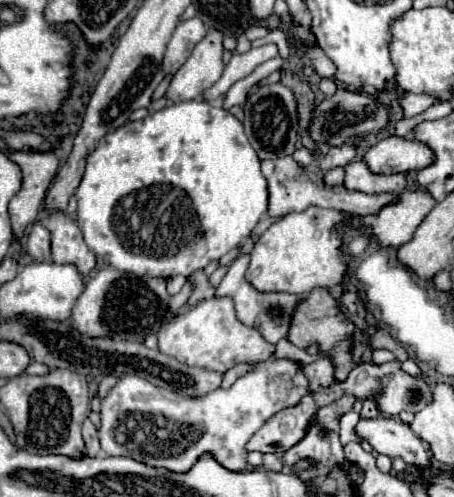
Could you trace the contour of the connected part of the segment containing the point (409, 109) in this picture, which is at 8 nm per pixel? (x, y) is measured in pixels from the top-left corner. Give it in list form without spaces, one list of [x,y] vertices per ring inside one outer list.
[[[403,93],[399,99],[405,117],[415,117],[419,113],[423,113],[425,109],[429,109],[435,103],[435,97],[427,95],[427,93]]]

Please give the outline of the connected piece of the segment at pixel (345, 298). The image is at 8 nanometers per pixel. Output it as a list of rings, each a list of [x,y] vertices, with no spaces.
[[[345,289],[339,301],[347,307],[349,313],[355,313],[355,311],[357,311],[357,303],[359,303],[359,295],[357,295],[355,291],[347,291],[347,289]]]

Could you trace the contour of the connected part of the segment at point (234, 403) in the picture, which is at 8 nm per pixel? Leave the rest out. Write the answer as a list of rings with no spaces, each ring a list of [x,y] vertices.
[[[269,359],[253,365],[255,369],[245,377],[237,379],[229,389],[215,389],[213,393],[199,399],[183,399],[177,393],[155,387],[139,375],[123,375],[115,387],[101,401],[101,427],[99,441],[107,455],[125,455],[153,467],[165,467],[171,471],[191,469],[193,461],[205,451],[213,453],[227,469],[247,467],[247,441],[251,435],[277,411],[295,405],[307,393],[307,377],[299,363],[289,359]]]

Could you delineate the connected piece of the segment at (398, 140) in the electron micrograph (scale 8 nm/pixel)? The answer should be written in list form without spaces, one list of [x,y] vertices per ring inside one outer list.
[[[397,135],[385,137],[377,141],[377,145],[369,147],[363,161],[367,163],[371,173],[405,173],[405,171],[419,171],[433,163],[433,151],[419,143],[409,141]]]

